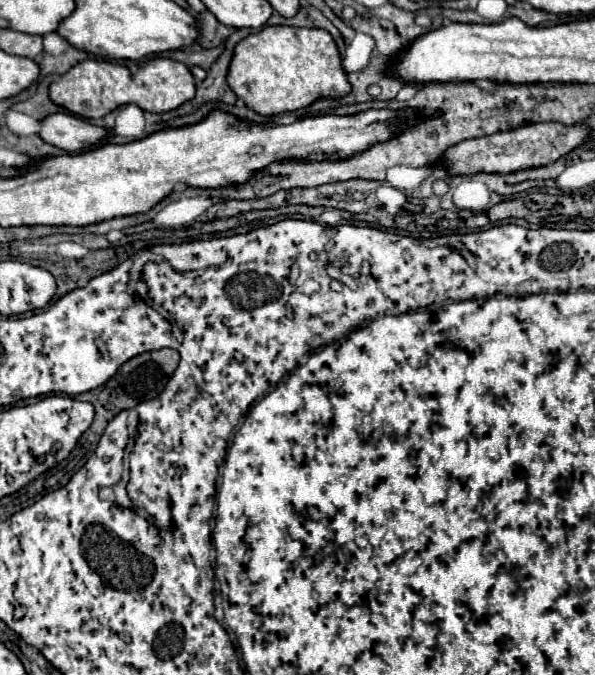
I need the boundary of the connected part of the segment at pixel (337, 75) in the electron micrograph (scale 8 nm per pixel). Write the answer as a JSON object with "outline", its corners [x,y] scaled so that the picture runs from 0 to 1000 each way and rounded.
{"outline":[[[449,37],[435,49],[412,55],[395,70],[382,123],[418,161],[442,173],[499,164],[543,144],[573,147],[590,138],[590,123],[583,120],[560,55],[543,43],[503,43],[482,37]]]}

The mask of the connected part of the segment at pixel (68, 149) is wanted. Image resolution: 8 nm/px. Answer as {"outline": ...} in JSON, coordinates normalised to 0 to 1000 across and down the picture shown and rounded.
{"outline":[[[92,167],[69,179],[72,197],[66,197],[79,212],[106,221],[109,227],[133,227],[180,203],[180,191],[153,185],[116,167]]]}

